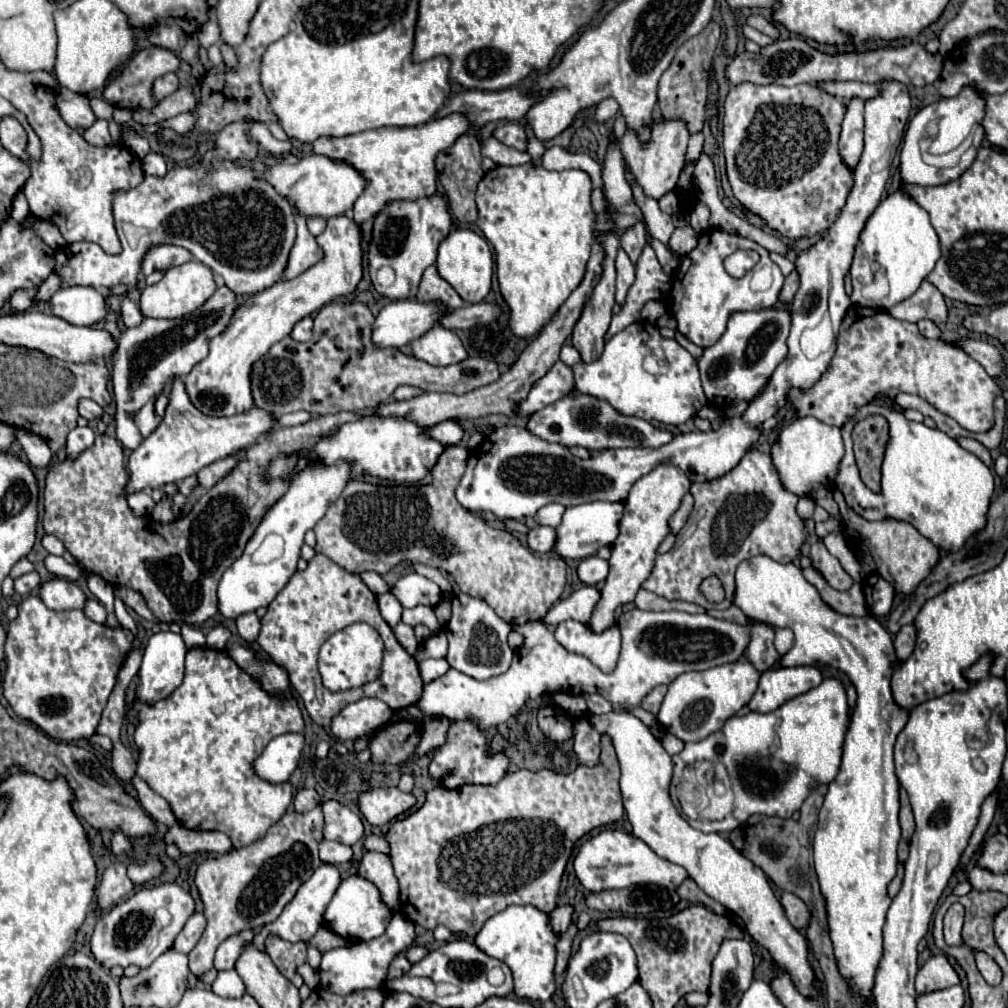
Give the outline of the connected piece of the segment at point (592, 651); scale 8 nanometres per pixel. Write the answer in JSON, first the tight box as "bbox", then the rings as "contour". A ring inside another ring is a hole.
{"bbox":[555,620,621,674],"contour":[[[567,620],[555,628],[555,640],[565,650],[587,656],[605,674],[617,666],[621,651],[621,635],[617,625],[601,634],[595,634],[585,624]]]}

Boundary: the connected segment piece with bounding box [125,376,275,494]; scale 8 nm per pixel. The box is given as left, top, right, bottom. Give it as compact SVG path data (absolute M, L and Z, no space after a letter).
M173 376L169 404L165 408L165 416L161 424L129 456L129 484L125 488L125 494L133 494L137 490L143 490L145 486L163 488L169 482L181 482L183 478L193 476L195 472L199 472L203 466L211 462L247 450L273 426L275 426L275 416L257 406L253 406L245 414L235 414L229 418L205 416L191 404L183 380L179 376Z

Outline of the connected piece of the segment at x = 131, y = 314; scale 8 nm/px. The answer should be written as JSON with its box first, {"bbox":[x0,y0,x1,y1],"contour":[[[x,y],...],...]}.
{"bbox":[121,298,143,328],"contour":[[[123,298],[123,302],[121,302],[121,316],[123,316],[123,322],[125,322],[127,328],[139,326],[141,320],[143,320],[139,308],[129,298]]]}

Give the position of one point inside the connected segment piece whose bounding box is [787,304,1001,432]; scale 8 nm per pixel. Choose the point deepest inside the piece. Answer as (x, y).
(877, 354)

